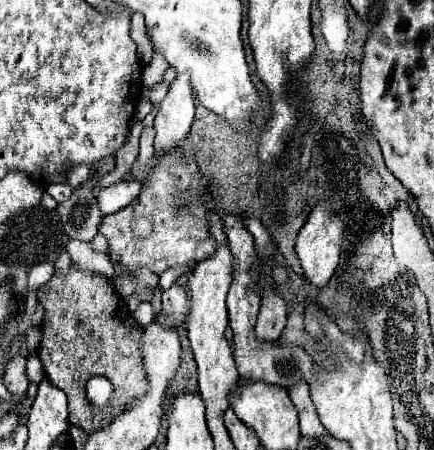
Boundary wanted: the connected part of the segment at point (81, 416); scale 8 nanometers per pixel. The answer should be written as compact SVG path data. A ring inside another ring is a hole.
M70 265L66 273L54 273L52 279L38 293L38 301L44 305L46 315L40 325L42 341L40 341L36 355L42 361L46 379L52 385L58 385L58 389L66 393L70 425L76 425L84 429L86 433L94 433L102 429L102 425L108 425L114 419L114 413L118 409L126 409L130 401L136 401L138 397L146 395L148 385L146 385L146 371L142 365L142 349L140 349L142 347L142 327L130 315L126 301L116 293L108 277L100 273L84 271L78 265ZM94 375L102 375L114 385L114 405L110 409L100 409L100 413L94 405L90 405L86 397L86 383Z

